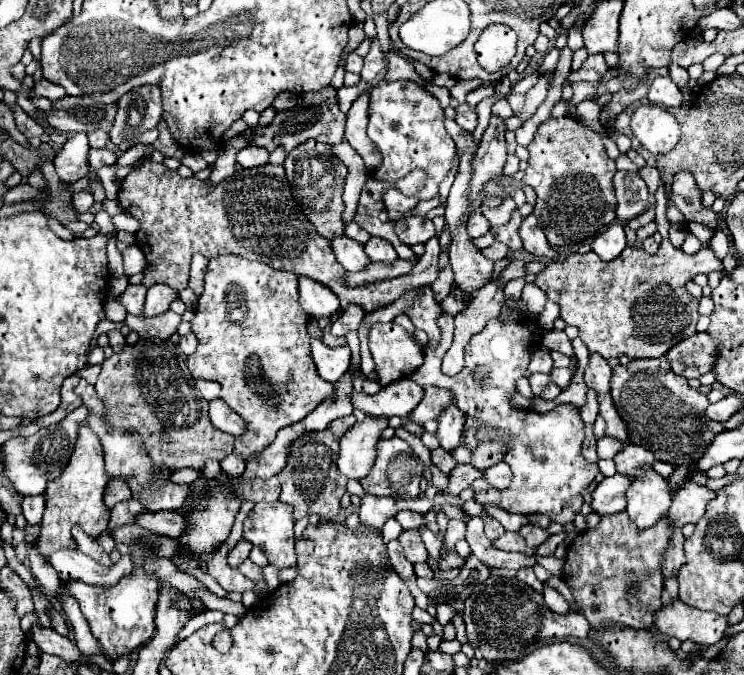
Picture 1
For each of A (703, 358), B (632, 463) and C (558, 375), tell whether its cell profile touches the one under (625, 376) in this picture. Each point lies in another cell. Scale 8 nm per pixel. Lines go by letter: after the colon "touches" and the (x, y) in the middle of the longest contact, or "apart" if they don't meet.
A: touches (672, 369)
B: touches (644, 448)
C: apart

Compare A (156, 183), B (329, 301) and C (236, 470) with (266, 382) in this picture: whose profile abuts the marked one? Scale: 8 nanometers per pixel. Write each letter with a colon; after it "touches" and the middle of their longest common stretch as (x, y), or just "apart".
A: touches (255, 260)
B: touches (298, 299)
C: touches (239, 457)

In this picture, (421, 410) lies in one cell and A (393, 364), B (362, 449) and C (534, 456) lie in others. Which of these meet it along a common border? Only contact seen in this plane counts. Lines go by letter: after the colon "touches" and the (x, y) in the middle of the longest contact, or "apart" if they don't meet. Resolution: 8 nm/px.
A: apart
B: apart
C: touches (442, 388)

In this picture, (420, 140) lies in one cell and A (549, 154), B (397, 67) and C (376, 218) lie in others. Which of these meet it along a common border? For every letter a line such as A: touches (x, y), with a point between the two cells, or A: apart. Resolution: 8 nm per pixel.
A: apart
B: touches (405, 79)
C: touches (384, 204)

